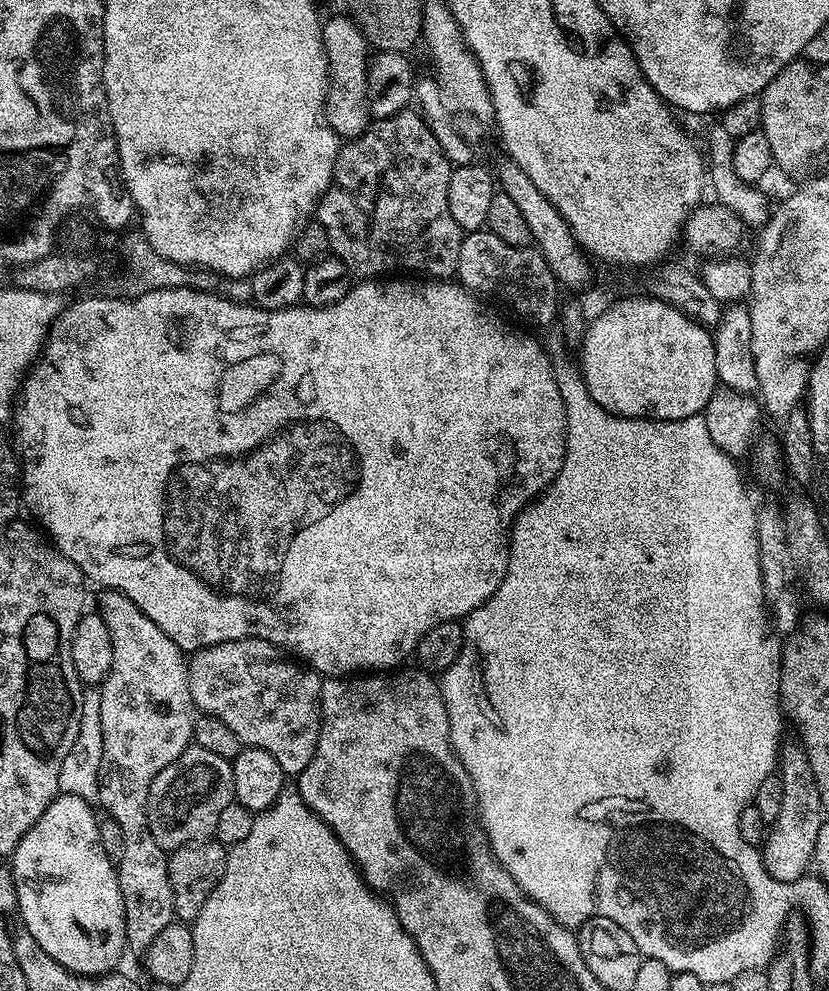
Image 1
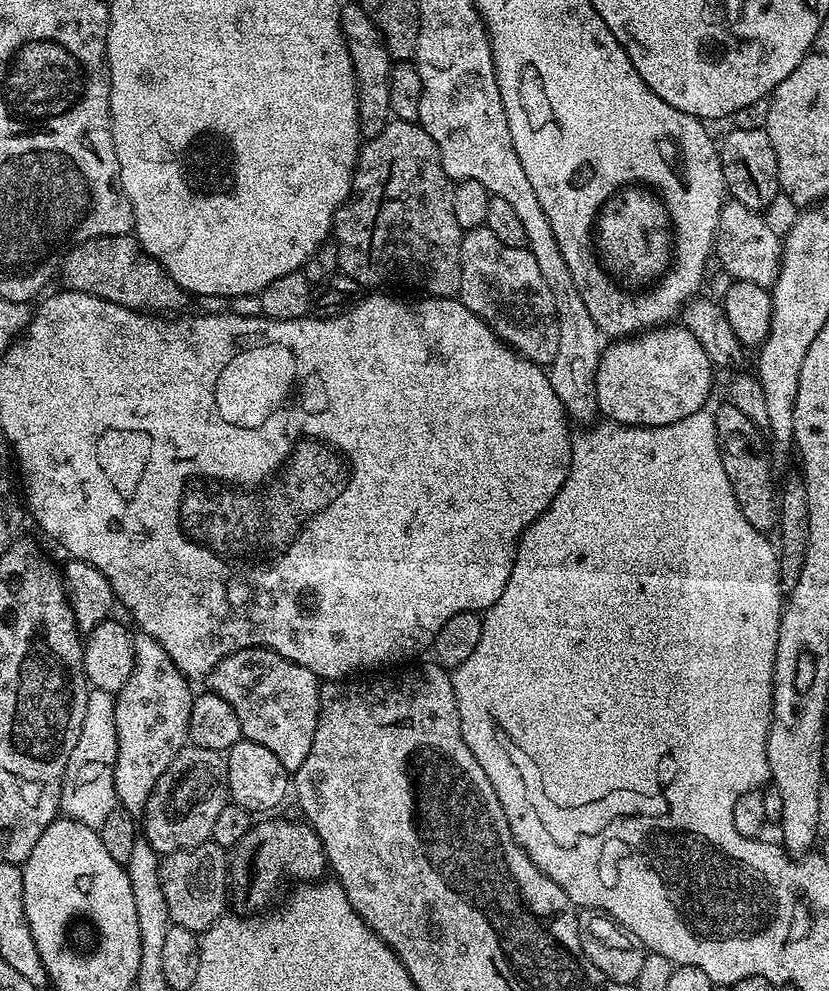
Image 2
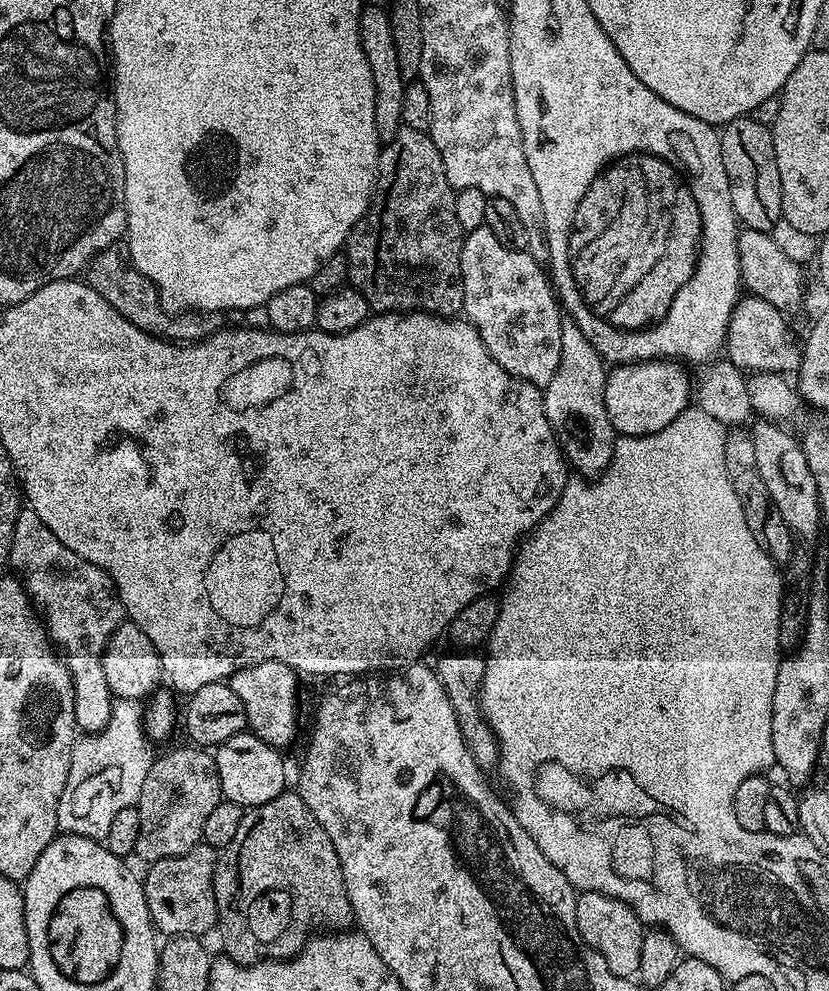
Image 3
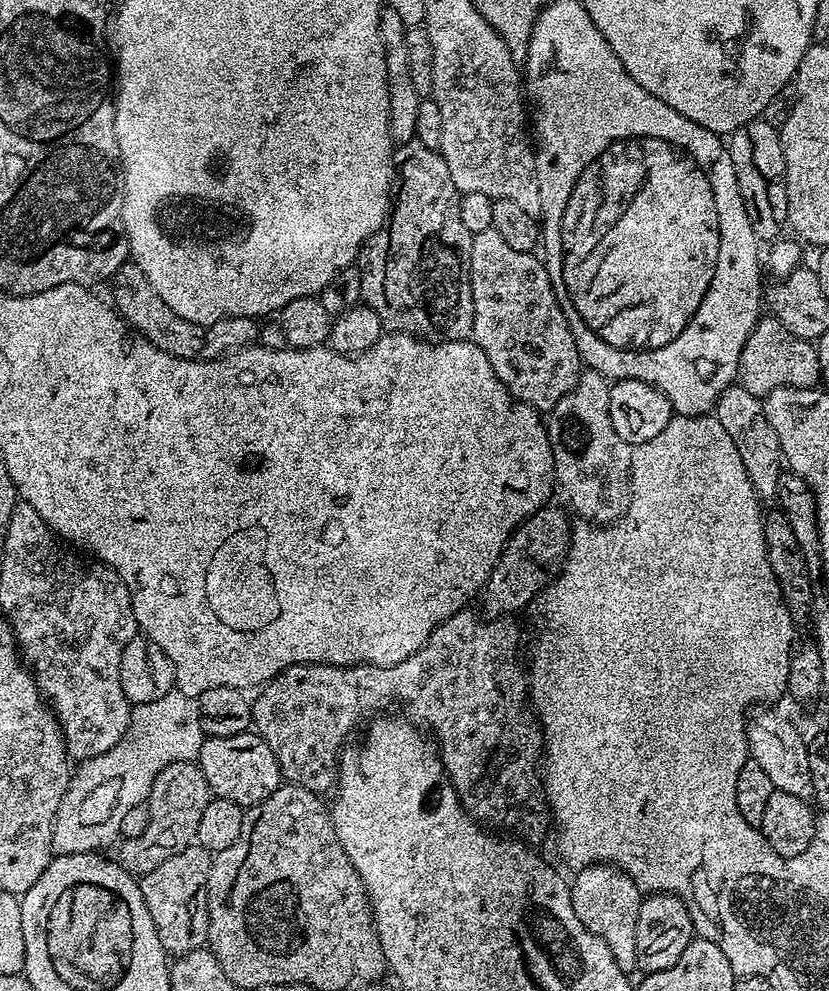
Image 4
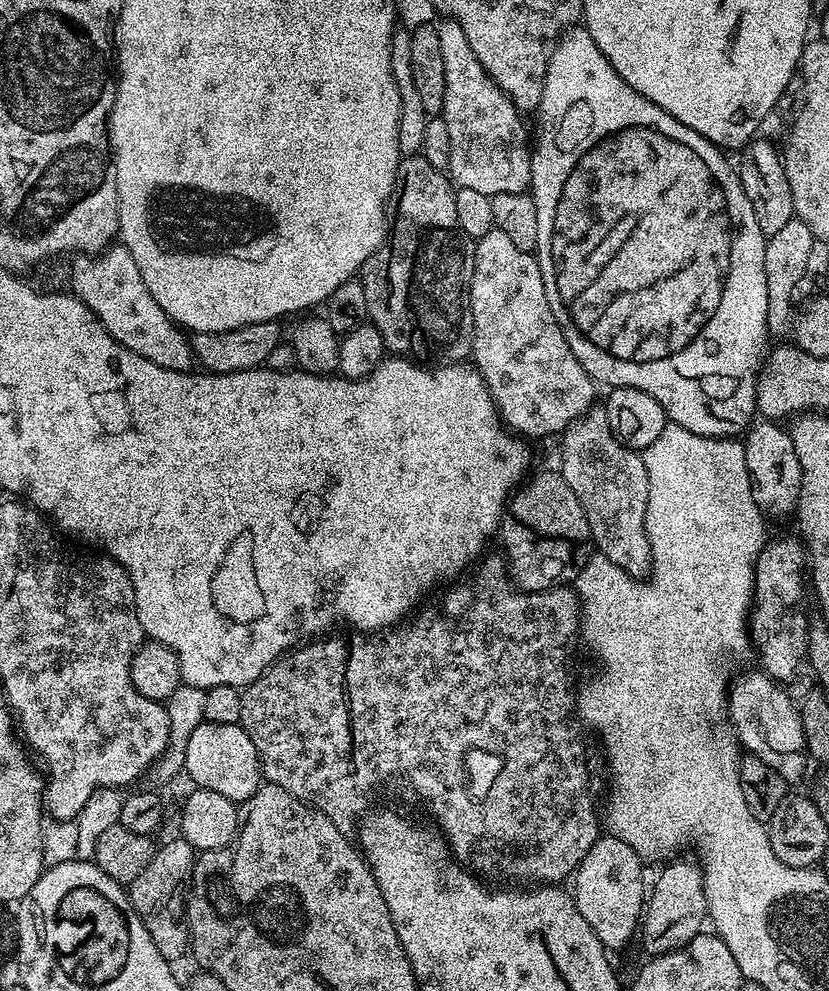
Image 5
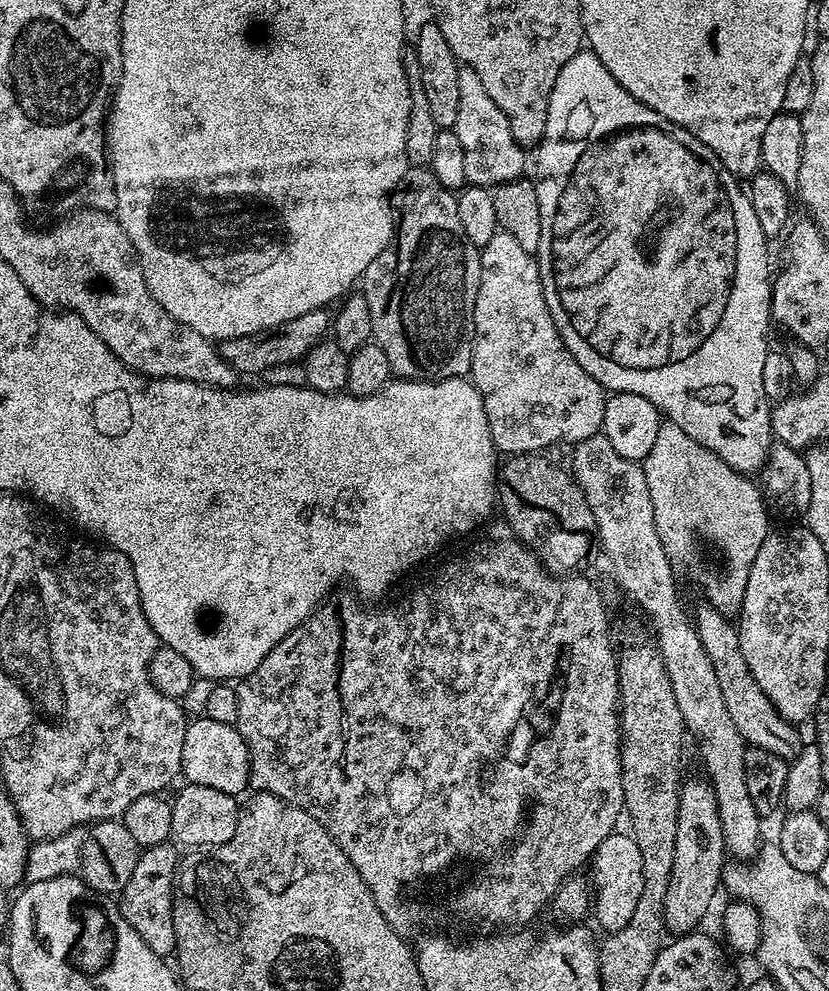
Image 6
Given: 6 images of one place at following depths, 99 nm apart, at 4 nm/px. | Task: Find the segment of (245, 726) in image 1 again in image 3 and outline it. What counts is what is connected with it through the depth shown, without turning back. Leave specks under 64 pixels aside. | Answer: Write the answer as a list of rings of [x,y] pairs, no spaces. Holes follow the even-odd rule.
[[[263,660],[248,668],[239,668],[230,678],[234,694],[246,706],[248,728],[272,748],[285,750],[296,740],[300,728],[300,684],[295,668],[277,660]]]

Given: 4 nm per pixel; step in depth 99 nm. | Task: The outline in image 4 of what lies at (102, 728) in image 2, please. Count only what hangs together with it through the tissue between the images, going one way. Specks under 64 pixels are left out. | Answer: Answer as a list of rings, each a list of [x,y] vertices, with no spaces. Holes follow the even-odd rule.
[[[175,690],[162,694],[158,702],[132,708],[128,733],[106,754],[92,756],[71,773],[68,789],[52,824],[52,850],[57,856],[99,853],[121,839],[122,818],[130,806],[147,801],[154,778],[174,762],[195,761],[206,737],[200,721],[200,702]]]

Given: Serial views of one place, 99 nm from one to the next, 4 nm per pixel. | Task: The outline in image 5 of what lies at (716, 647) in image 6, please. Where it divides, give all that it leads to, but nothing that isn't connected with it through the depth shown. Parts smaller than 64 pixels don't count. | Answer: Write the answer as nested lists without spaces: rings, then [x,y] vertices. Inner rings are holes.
[[[754,668],[737,679],[731,681],[728,691],[727,717],[749,755],[762,758],[767,765],[783,778],[786,784],[792,780],[800,780],[804,776],[804,767],[810,764],[810,757],[807,753],[807,744],[804,741],[802,718],[797,701],[790,700],[789,696],[781,689],[783,688],[768,673],[761,669]]]

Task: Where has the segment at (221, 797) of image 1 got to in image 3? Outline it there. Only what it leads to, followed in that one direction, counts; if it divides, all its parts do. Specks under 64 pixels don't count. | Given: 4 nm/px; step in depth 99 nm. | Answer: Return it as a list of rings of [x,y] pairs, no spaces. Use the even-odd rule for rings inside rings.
[[[199,746],[176,748],[165,756],[157,755],[153,759],[150,770],[146,774],[146,782],[142,782],[142,794],[138,801],[140,809],[140,829],[135,855],[141,856],[144,862],[170,858],[178,854],[186,854],[204,838],[206,818],[210,818],[214,806],[218,806],[222,799],[220,794],[220,779],[216,769],[216,761],[211,751]]]

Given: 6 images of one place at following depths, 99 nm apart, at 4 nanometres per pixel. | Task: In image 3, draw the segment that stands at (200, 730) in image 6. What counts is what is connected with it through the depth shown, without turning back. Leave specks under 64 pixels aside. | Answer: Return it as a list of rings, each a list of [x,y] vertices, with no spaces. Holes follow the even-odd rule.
[[[245,730],[230,738],[226,742],[217,744],[214,749],[214,759],[218,778],[220,779],[221,797],[246,810],[257,808],[286,791],[284,784],[284,760],[277,749],[272,748],[262,738],[258,738],[251,732]]]

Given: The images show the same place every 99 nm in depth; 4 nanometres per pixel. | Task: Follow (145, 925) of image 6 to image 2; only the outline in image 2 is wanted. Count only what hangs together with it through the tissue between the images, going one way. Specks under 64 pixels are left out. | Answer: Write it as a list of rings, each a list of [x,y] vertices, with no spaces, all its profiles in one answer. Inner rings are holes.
[[[211,842],[186,850],[169,852],[161,859],[162,894],[166,898],[166,910],[175,927],[203,934],[225,915],[230,904],[229,859],[229,853],[225,849]]]

